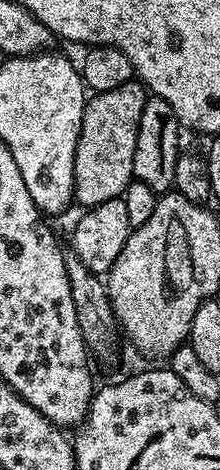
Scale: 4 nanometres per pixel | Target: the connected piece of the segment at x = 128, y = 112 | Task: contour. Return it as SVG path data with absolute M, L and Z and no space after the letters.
M130 81L119 85L119 89L98 91L86 102L75 153L73 186L73 198L78 204L82 203L82 208L90 209L105 201L120 199L134 182L135 141L139 137L139 121L146 98L146 88L140 82Z

